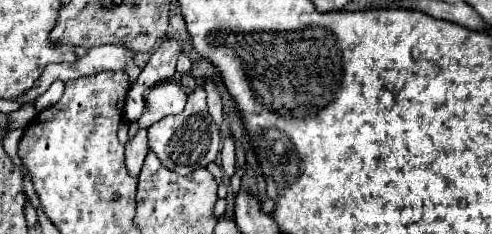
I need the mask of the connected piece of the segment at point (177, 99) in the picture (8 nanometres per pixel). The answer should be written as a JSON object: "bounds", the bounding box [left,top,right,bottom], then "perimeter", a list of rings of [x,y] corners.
{"bounds":[137,81,187,129],"perimeter":[[[169,81],[169,85],[155,85],[155,89],[151,89],[149,95],[145,97],[145,113],[137,121],[139,129],[147,129],[149,125],[157,123],[167,115],[181,113],[185,101],[187,93],[183,89],[177,89],[173,81]]]}

